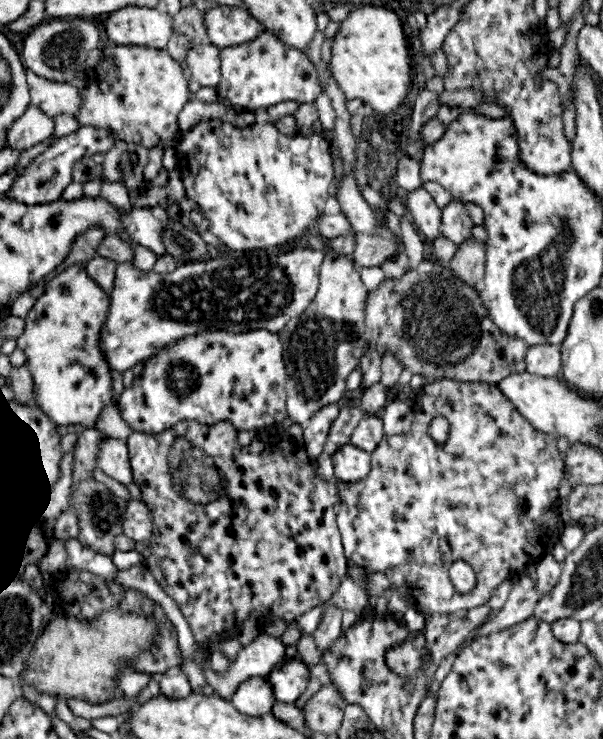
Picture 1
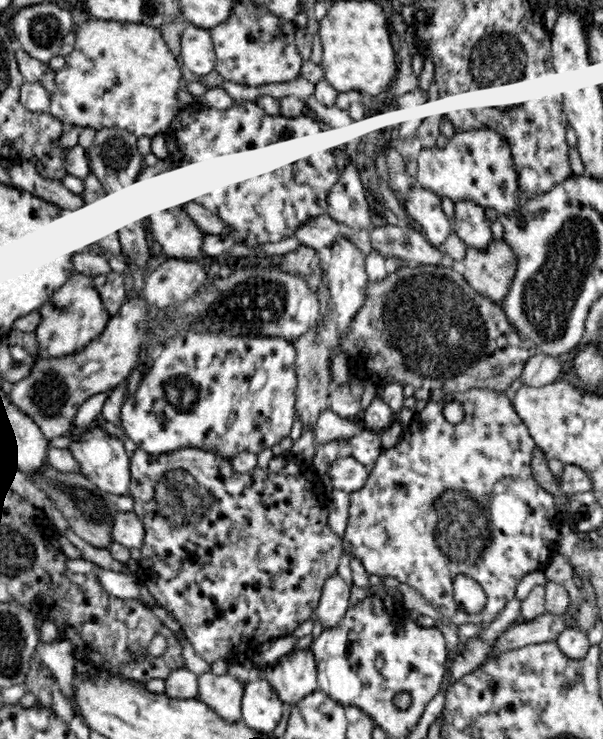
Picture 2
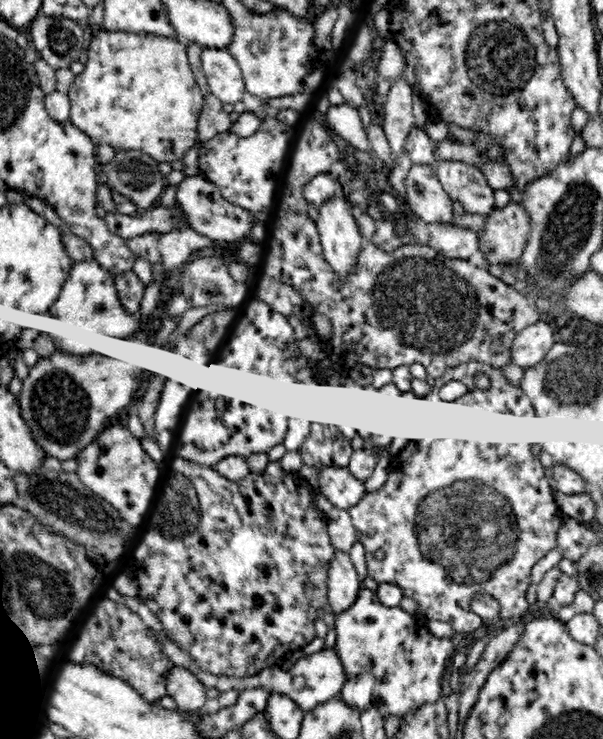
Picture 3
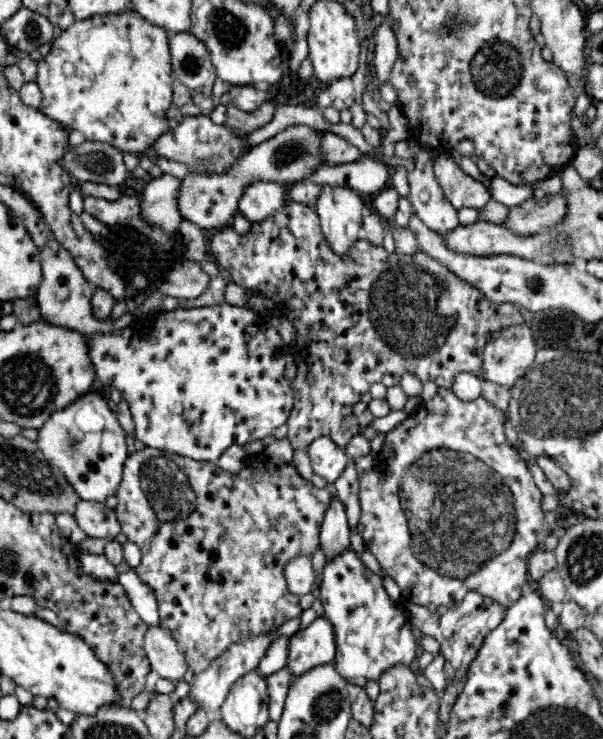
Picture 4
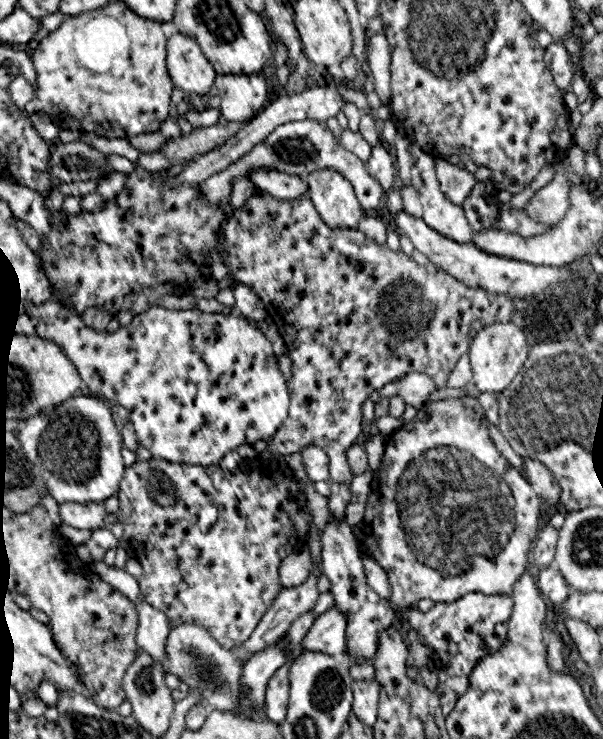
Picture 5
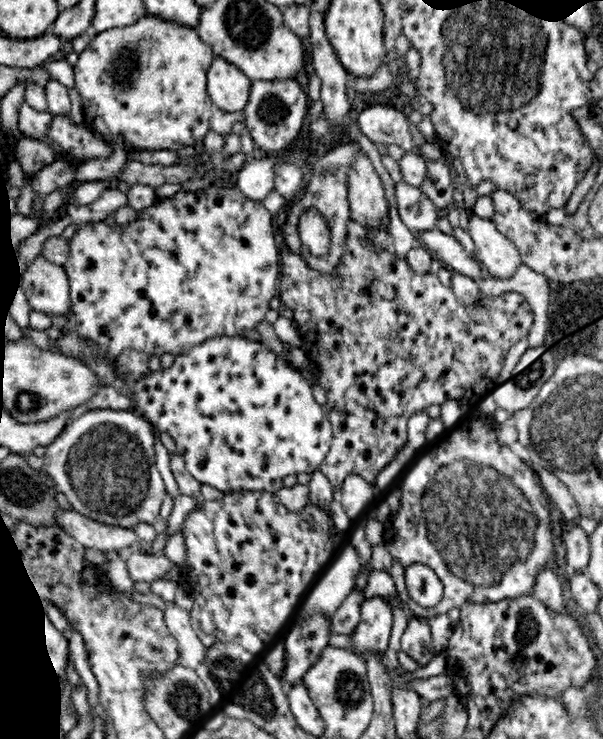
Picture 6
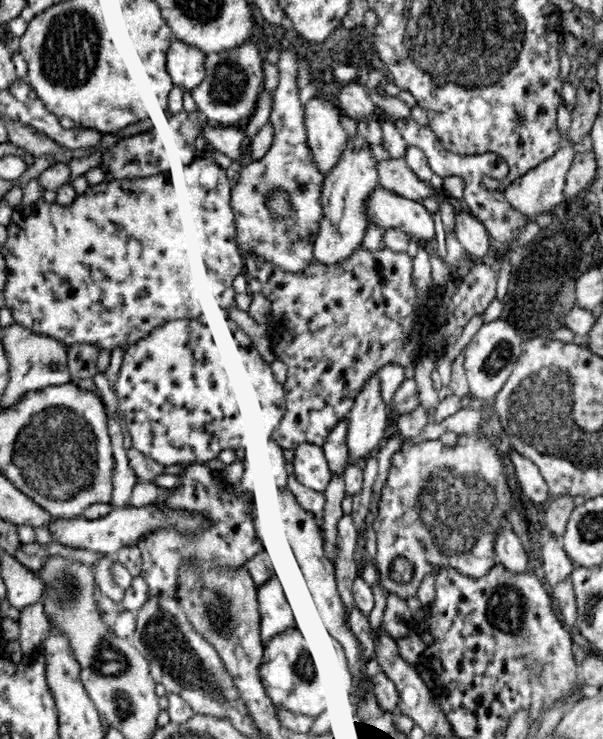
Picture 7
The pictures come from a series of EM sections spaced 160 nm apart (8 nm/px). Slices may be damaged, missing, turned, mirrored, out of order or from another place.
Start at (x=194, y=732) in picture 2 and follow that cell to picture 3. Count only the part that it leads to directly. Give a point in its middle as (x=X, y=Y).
(x=92, y=705)

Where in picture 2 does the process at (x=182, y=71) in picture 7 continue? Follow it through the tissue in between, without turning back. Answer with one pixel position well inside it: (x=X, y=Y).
(x=196, y=48)

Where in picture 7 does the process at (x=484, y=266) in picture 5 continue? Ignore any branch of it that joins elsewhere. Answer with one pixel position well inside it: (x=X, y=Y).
(x=385, y=209)

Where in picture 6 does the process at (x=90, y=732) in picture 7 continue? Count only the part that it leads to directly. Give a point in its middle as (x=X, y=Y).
(x=125, y=641)

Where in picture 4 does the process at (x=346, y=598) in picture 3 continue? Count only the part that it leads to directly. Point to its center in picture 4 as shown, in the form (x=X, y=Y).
(x=334, y=533)

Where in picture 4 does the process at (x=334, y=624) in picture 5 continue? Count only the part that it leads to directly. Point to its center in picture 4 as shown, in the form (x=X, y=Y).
(x=315, y=646)

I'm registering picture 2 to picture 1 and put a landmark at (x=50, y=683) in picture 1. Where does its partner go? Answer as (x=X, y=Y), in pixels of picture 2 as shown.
(x=52, y=688)

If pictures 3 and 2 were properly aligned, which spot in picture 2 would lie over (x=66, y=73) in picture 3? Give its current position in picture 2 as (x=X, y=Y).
(x=40, y=54)

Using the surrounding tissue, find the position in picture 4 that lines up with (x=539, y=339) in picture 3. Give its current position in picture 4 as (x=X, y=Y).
(x=530, y=347)

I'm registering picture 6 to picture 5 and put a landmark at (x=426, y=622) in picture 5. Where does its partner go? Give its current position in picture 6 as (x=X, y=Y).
(x=456, y=636)

